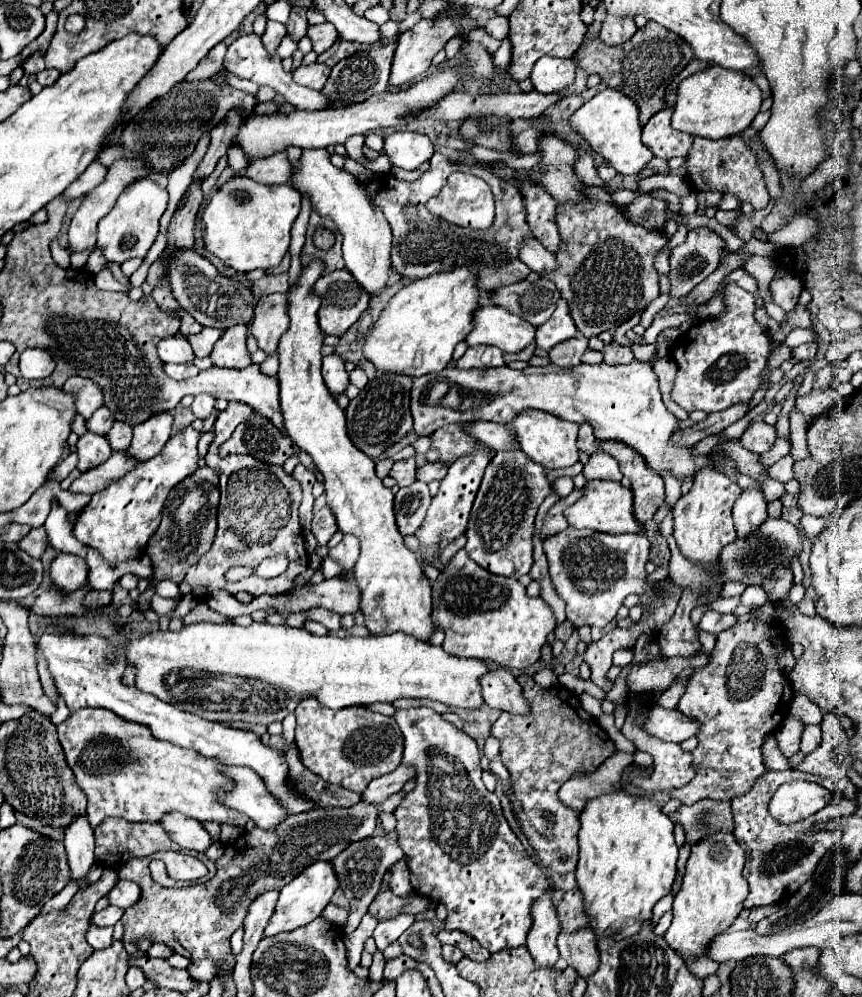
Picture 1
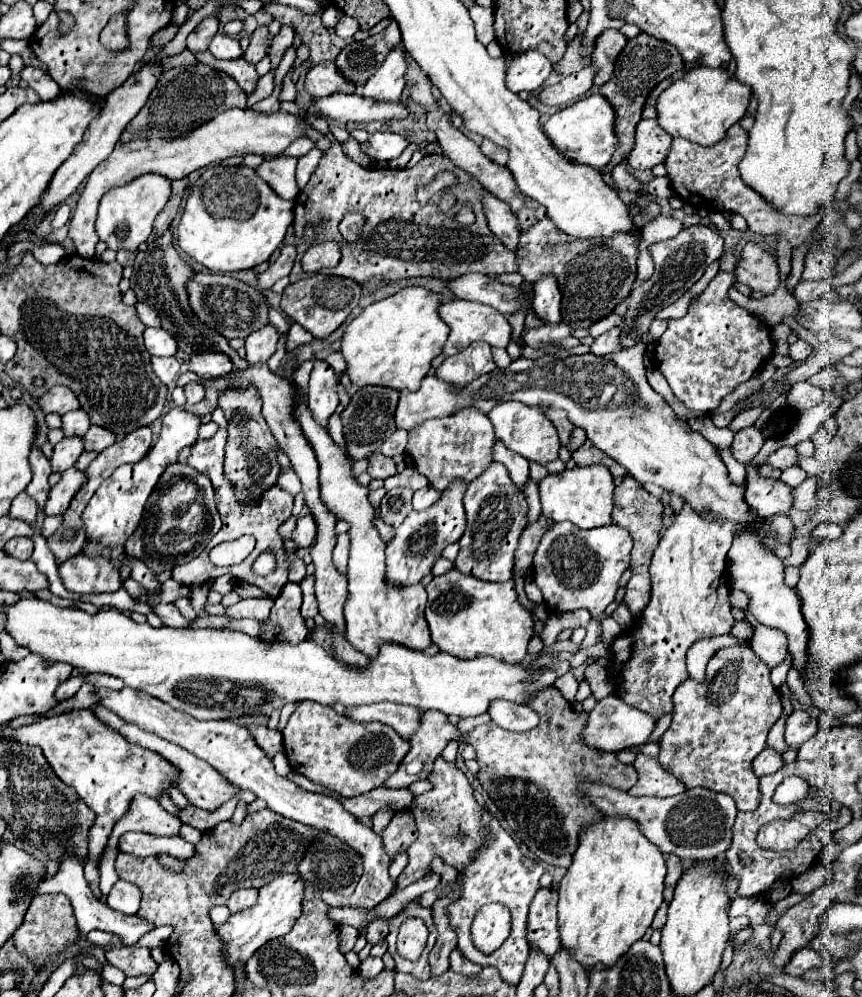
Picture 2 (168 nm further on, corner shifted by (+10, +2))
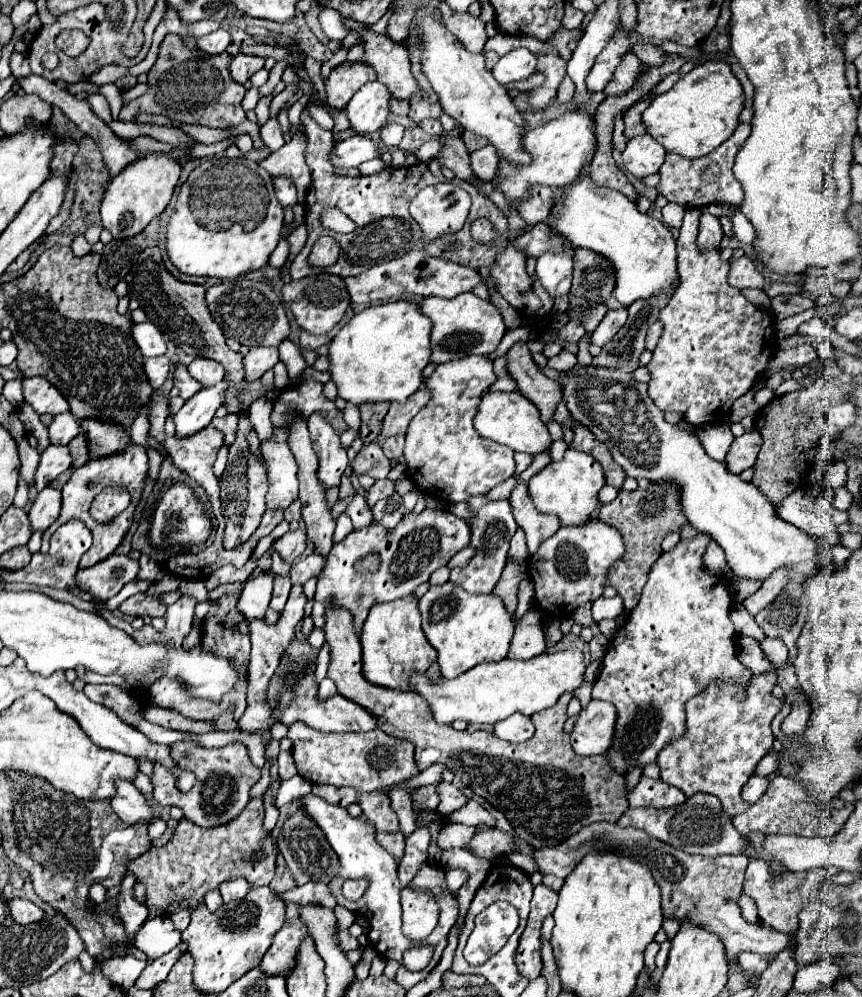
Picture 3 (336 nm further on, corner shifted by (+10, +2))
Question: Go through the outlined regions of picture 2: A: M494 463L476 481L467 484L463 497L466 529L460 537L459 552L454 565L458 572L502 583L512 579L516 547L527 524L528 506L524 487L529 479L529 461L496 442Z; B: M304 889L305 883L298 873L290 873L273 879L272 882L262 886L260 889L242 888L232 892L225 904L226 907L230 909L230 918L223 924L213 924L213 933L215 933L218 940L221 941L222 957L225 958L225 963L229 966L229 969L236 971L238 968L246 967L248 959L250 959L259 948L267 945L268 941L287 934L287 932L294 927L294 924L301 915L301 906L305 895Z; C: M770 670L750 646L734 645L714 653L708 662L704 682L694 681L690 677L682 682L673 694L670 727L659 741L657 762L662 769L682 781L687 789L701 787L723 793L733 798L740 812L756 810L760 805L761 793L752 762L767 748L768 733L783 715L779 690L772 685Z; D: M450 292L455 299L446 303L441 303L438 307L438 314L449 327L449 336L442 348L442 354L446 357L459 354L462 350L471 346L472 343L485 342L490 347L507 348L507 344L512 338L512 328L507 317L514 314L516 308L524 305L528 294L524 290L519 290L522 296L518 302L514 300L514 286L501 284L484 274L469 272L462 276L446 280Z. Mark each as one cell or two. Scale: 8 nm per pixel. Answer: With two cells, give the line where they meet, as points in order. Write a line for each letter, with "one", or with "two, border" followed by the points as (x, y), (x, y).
A: two, border (494, 461), (498, 461), (504, 467), (511, 481), (522, 491)
B: two, border (258, 889), (256, 900), (251, 905), (231, 913)
C: one
D: two, border (455, 299), (461, 298), (486, 303), (495, 307), (506, 317)

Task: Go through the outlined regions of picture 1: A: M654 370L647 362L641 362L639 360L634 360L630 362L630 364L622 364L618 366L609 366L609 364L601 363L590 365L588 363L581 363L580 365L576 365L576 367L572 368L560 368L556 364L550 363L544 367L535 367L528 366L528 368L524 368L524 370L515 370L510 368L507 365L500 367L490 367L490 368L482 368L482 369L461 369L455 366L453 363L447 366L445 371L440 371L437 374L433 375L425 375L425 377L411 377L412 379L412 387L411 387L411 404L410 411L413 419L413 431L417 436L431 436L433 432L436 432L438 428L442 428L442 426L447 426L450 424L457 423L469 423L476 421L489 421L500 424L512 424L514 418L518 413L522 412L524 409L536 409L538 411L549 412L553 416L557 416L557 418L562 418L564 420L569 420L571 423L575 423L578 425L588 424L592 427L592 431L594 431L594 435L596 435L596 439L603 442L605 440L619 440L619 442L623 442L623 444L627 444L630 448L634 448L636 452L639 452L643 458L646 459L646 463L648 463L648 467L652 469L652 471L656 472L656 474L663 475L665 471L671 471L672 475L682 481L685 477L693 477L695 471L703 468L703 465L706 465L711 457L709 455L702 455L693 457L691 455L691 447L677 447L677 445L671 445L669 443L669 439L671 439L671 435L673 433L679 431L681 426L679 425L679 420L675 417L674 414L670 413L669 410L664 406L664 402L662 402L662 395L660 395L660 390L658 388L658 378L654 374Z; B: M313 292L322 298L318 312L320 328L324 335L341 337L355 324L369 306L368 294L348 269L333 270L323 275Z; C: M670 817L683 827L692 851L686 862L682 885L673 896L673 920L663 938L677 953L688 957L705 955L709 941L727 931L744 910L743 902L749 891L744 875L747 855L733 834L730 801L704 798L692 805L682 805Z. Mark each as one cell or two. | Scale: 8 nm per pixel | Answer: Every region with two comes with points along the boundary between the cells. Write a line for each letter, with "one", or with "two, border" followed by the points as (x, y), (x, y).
A: one
B: one
C: two, border (732, 833), (730, 831), (714, 831), (691, 844)

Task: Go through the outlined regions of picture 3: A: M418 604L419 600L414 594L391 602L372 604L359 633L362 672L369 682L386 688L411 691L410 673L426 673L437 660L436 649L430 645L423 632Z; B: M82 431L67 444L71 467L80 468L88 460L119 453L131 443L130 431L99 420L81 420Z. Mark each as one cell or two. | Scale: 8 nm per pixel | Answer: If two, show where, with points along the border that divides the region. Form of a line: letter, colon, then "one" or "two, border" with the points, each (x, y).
A: one
B: two, border (82, 431), (87, 435), (88, 453), (91, 458)

